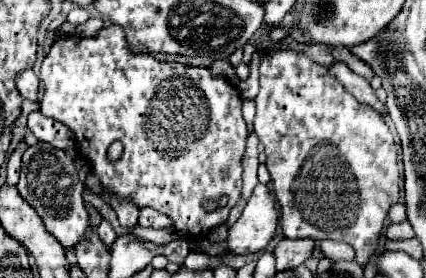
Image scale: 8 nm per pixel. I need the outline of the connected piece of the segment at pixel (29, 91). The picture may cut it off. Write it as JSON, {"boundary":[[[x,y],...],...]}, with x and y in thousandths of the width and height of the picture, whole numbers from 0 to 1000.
{"boundary":[[[77,252],[49,259],[49,273],[40,273],[40,317],[45,317],[45,338],[54,353],[87,367],[87,353],[92,353],[92,273]]]}

